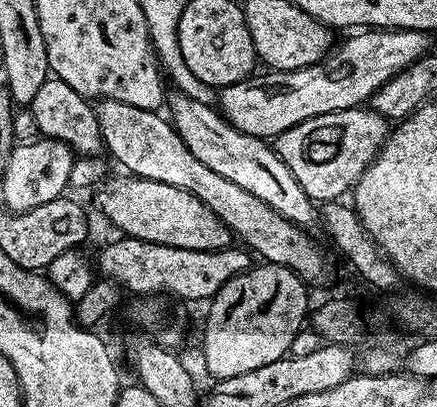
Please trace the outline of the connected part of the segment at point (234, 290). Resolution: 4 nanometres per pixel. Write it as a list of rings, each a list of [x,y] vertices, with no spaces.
[[[267,263],[253,264],[244,273],[229,279],[211,298],[208,318],[204,321],[204,365],[212,379],[225,381],[234,375],[246,375],[246,371],[258,371],[266,363],[289,356],[294,335],[305,328],[310,313],[308,291],[309,286],[290,268]]]

